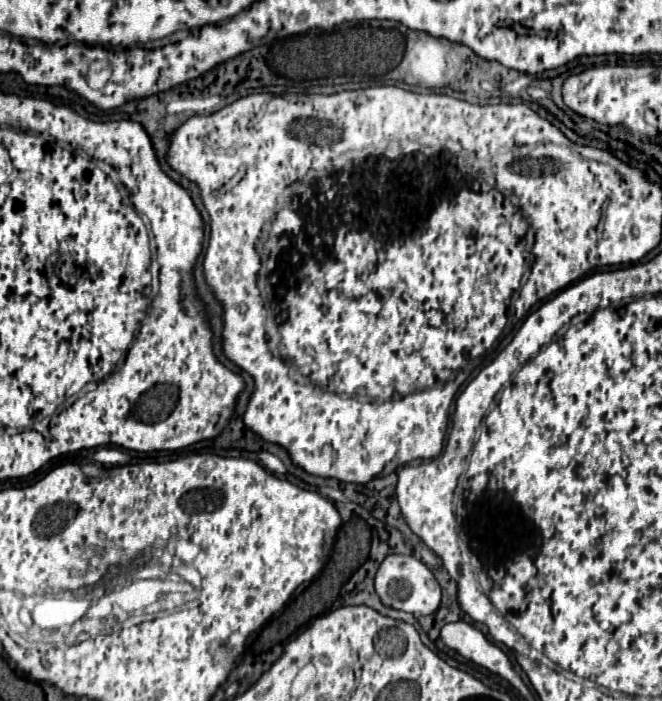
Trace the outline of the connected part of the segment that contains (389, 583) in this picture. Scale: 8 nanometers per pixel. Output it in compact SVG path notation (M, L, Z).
M390 554L384 558L384 562L378 568L376 574L376 592L382 600L382 604L394 608L394 610L404 610L414 614L416 618L434 614L440 606L442 600L442 590L432 574L432 570L422 564L414 556L404 556L404 554Z

